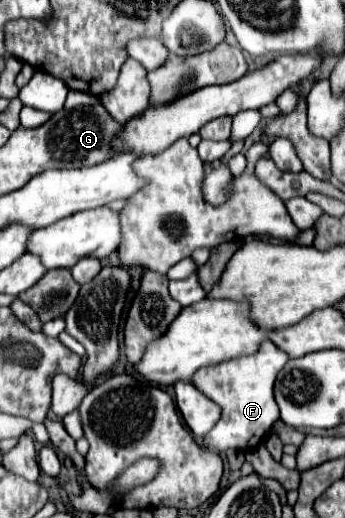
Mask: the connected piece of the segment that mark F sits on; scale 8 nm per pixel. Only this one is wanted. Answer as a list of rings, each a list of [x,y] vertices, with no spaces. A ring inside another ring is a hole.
[[[264,340],[260,352],[244,358],[234,358],[228,362],[220,362],[214,366],[200,368],[192,382],[200,392],[204,392],[210,400],[214,400],[222,408],[222,416],[218,424],[202,438],[204,448],[224,454],[226,450],[250,450],[258,448],[274,422],[278,420],[278,404],[274,400],[274,382],[288,362],[288,354],[280,350],[272,340]]]

